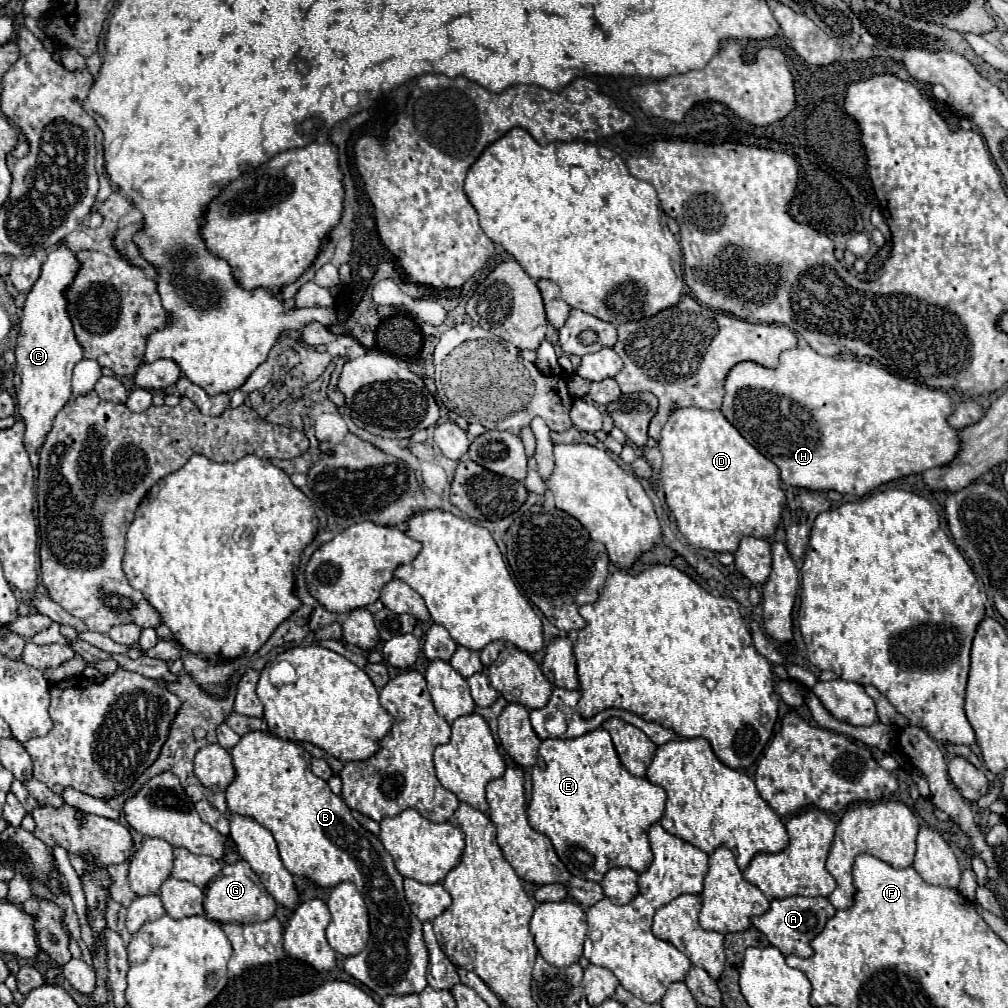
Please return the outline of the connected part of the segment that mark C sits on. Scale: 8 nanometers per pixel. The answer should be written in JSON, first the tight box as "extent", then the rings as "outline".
{"extent":[14,242,82,454],"outline":[[[62,242],[54,252],[48,254],[42,264],[42,274],[38,282],[26,296],[26,304],[20,316],[20,332],[16,338],[16,370],[14,370],[14,390],[18,400],[18,414],[26,424],[24,448],[28,454],[38,452],[52,428],[54,416],[72,398],[72,368],[82,360],[82,348],[74,336],[72,322],[66,314],[64,290],[68,282],[76,276],[80,262]]]}

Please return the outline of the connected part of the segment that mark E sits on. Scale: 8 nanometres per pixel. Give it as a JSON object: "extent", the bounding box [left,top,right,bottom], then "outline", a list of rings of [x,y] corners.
{"extent":[528,728,666,882],"outline":[[[596,728],[578,738],[546,738],[540,744],[540,756],[544,758],[546,768],[532,768],[532,800],[528,806],[528,822],[536,832],[550,838],[568,872],[582,880],[600,882],[610,870],[610,860],[616,858],[620,858],[620,868],[626,866],[636,872],[644,872],[654,858],[648,844],[648,828],[662,818],[666,792],[646,778],[632,776],[620,764],[612,738],[604,728]]]}

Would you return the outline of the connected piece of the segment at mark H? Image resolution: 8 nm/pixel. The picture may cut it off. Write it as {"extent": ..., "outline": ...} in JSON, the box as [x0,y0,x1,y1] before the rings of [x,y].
{"extent":[722,346,960,496],"outline":[[[810,346],[792,348],[792,350],[782,352],[780,364],[776,370],[756,366],[754,362],[740,362],[740,366],[734,366],[726,378],[726,396],[724,396],[724,404],[722,404],[722,414],[762,456],[766,456],[768,460],[772,460],[780,468],[780,478],[784,484],[796,488],[808,488],[808,490],[816,490],[816,492],[836,490],[840,494],[866,496],[868,492],[872,492],[874,488],[878,488],[880,484],[886,484],[890,480],[896,480],[896,478],[902,478],[908,474],[922,474],[922,472],[936,468],[936,466],[946,466],[960,452],[958,430],[948,424],[948,418],[954,414],[954,404],[952,404],[950,394],[936,390],[936,388],[930,388],[930,386],[912,384],[908,380],[896,378],[894,374],[886,372],[875,362],[864,362],[854,358],[843,360],[837,356],[822,356],[816,354]]]}

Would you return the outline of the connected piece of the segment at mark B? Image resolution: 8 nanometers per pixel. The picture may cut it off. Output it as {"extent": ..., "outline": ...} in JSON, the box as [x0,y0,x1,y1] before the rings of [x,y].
{"extent":[224,730,428,998],"outline":[[[252,730],[240,738],[230,756],[236,776],[224,792],[228,810],[252,816],[272,832],[290,874],[306,876],[322,888],[350,880],[364,896],[370,914],[370,940],[362,952],[344,960],[344,970],[380,998],[420,994],[428,986],[422,922],[412,914],[402,890],[404,878],[378,836],[364,830],[342,798],[332,794],[328,782],[312,774],[312,756],[304,746]]]}

